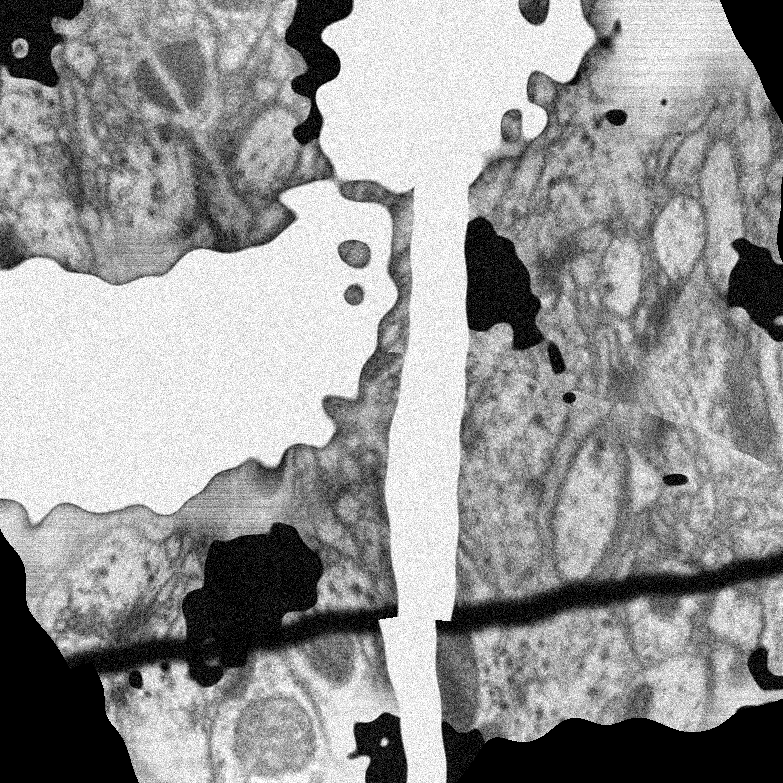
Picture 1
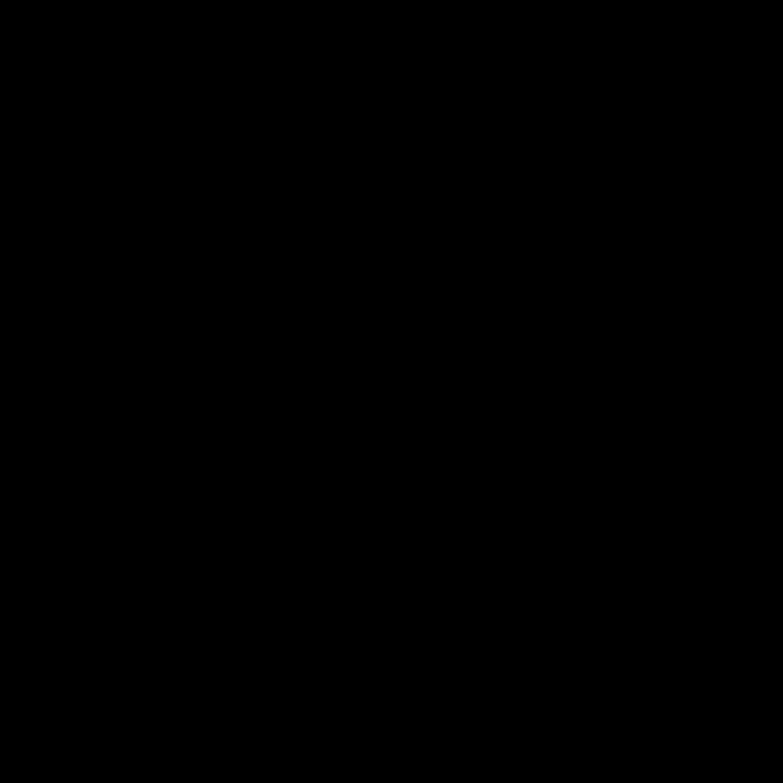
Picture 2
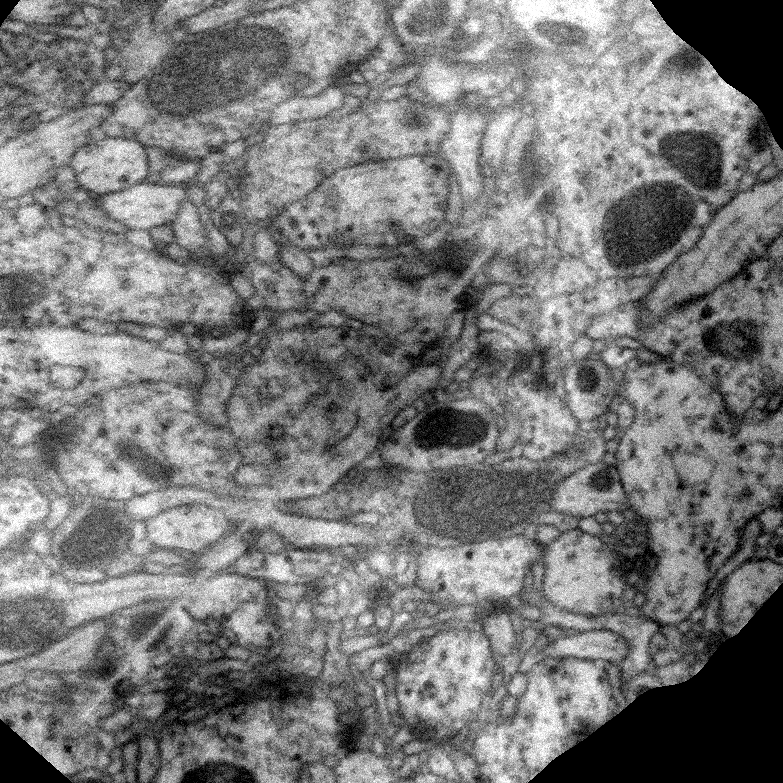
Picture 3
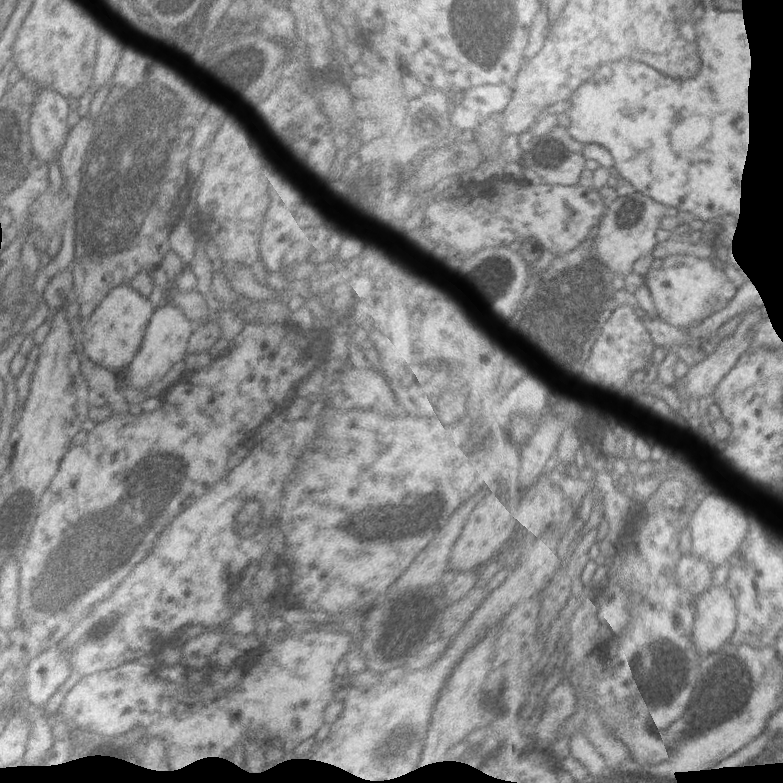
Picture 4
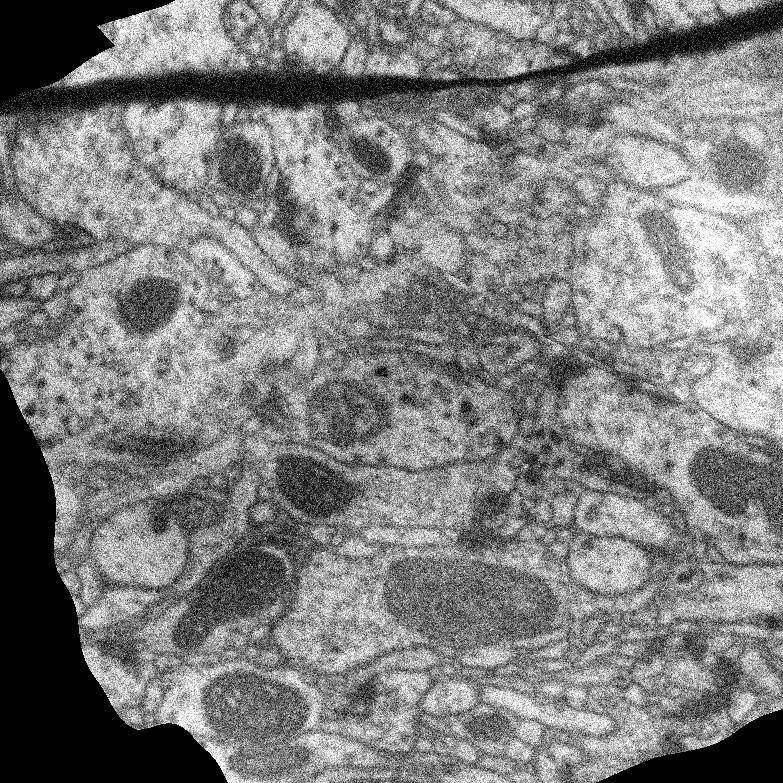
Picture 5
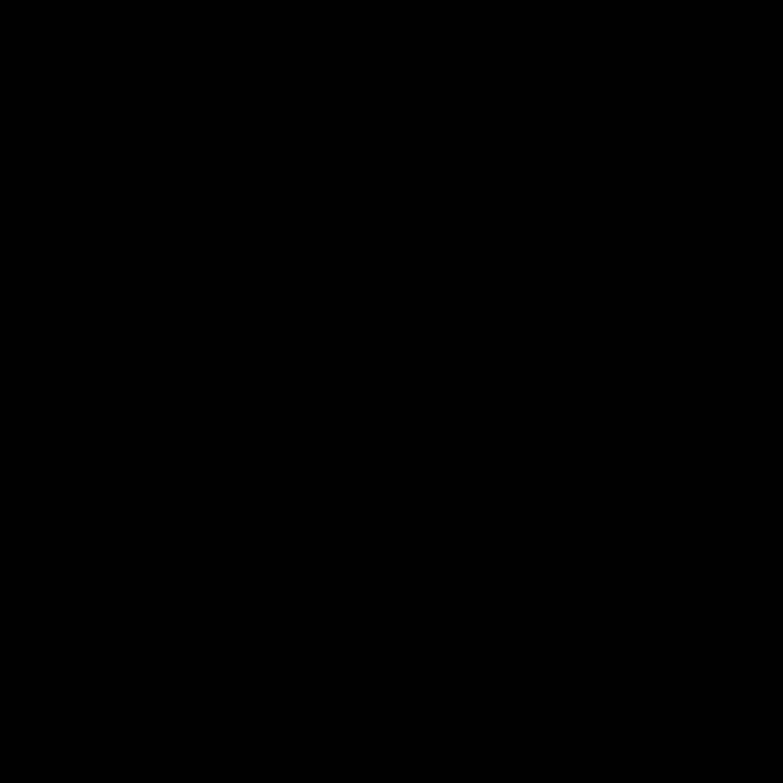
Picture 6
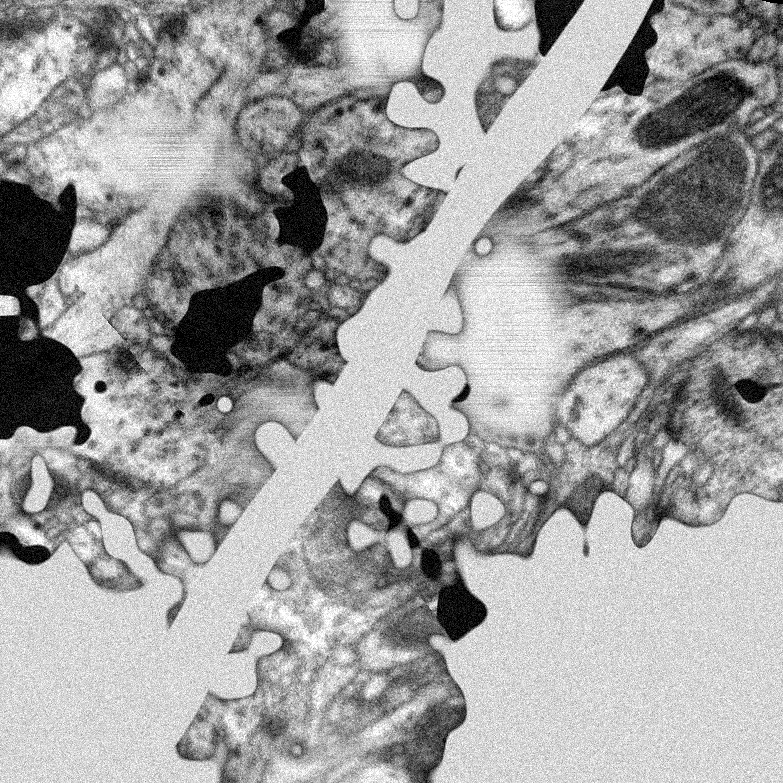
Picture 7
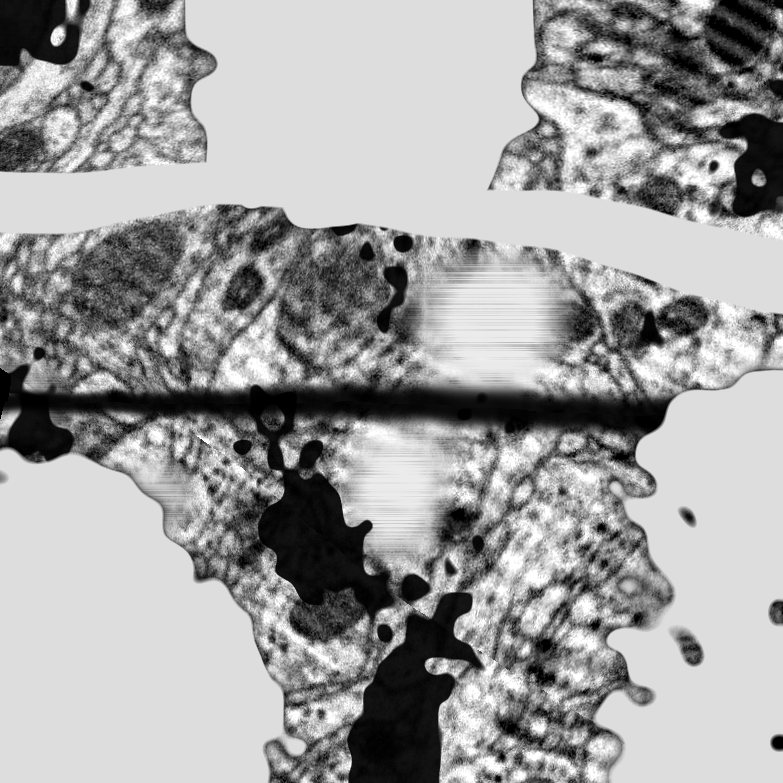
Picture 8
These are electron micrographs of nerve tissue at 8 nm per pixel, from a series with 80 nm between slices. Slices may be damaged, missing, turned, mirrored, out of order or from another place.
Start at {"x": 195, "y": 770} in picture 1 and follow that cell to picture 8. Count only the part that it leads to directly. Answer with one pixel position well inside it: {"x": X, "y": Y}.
{"x": 691, "y": 347}

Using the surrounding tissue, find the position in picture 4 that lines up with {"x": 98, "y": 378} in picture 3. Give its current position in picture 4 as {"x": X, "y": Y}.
{"x": 280, "y": 496}

